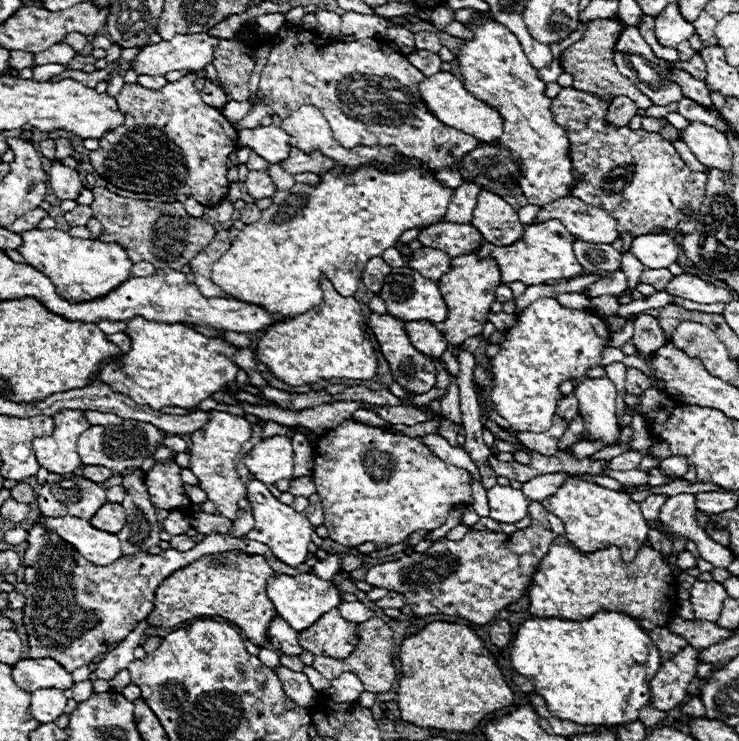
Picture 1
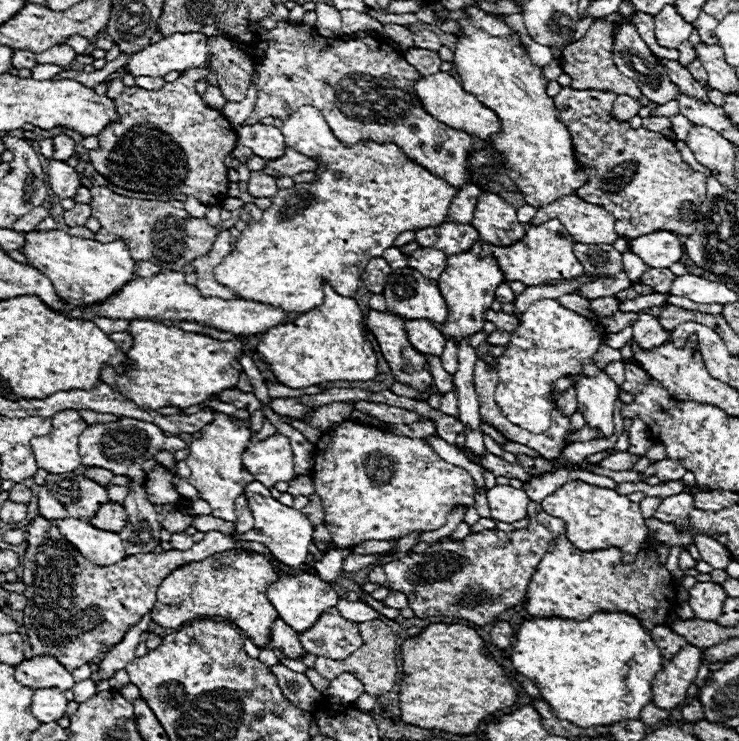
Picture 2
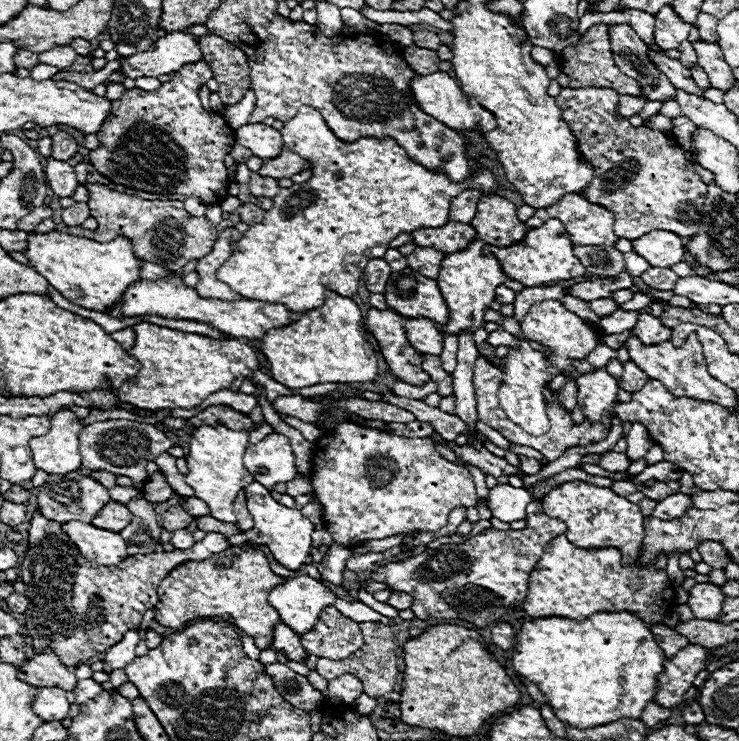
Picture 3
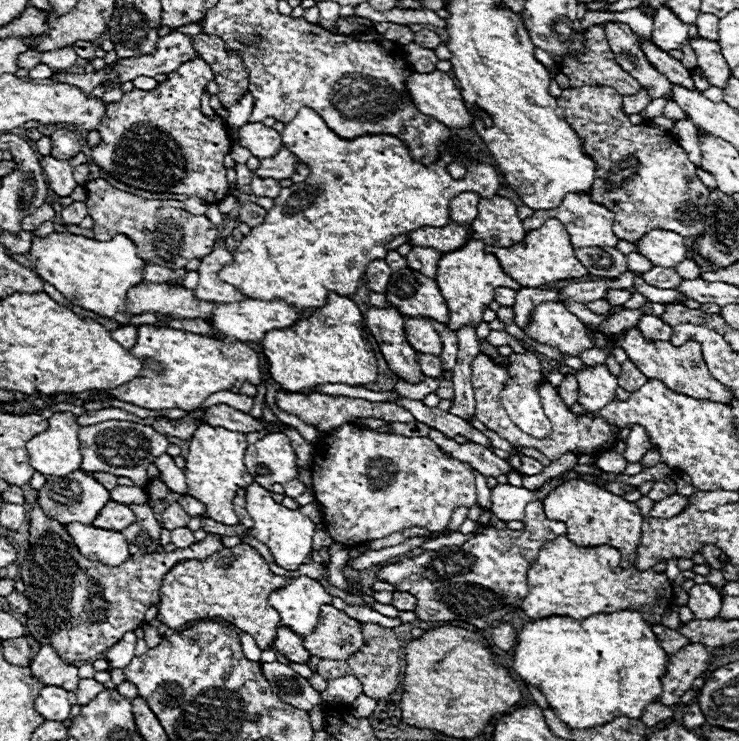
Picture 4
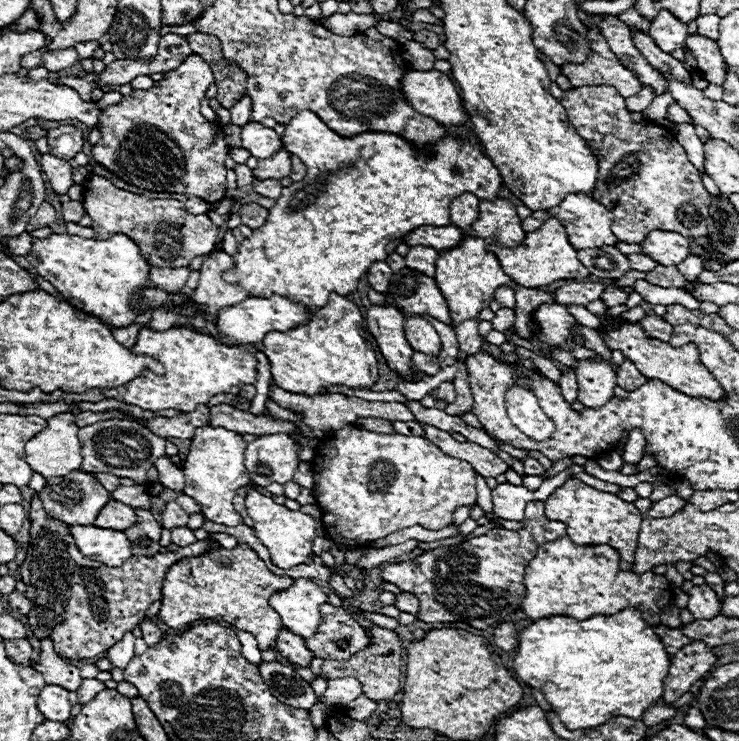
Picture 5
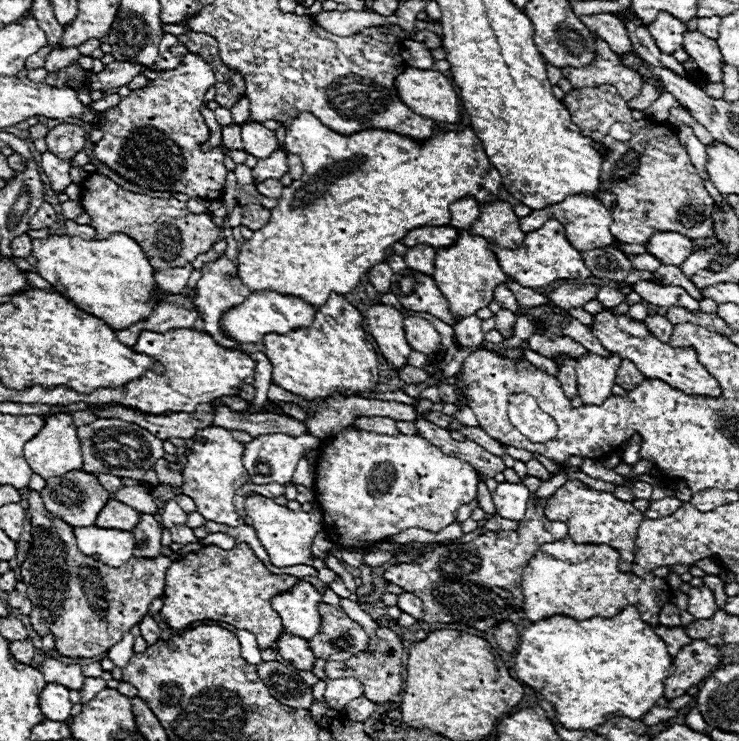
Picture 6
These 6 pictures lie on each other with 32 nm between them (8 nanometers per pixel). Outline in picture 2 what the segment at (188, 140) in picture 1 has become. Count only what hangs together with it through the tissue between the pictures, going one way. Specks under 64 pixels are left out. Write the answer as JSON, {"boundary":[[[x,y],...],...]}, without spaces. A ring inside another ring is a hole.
{"boundary":[[[206,66],[186,68],[178,80],[166,82],[160,90],[144,90],[138,86],[124,88],[124,92],[114,100],[120,120],[104,128],[104,132],[98,136],[100,146],[88,154],[96,172],[108,178],[112,184],[128,190],[148,194],[186,194],[198,198],[206,206],[220,206],[228,196],[230,184],[224,160],[236,146],[236,132],[218,110],[206,108],[200,94],[196,92],[196,84],[200,80],[206,82],[208,76],[210,70]]]}

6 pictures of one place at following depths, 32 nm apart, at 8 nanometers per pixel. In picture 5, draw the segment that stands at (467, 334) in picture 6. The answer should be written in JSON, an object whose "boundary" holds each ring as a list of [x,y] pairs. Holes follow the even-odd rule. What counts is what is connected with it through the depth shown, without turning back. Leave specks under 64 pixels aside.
{"boundary":[[[464,320],[464,324],[458,324],[456,330],[456,338],[460,344],[460,352],[462,354],[476,354],[484,342],[484,336],[478,334],[478,320]]]}

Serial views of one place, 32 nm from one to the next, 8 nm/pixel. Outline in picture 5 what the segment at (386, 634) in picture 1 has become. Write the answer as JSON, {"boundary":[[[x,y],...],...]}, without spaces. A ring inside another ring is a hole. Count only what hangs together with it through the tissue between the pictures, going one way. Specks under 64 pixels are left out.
{"boundary":[[[374,626],[368,634],[374,644],[368,648],[356,652],[356,656],[344,660],[344,662],[332,662],[326,660],[322,664],[322,676],[324,678],[344,678],[344,676],[356,676],[364,686],[364,696],[370,696],[370,700],[382,702],[392,700],[400,692],[400,678],[402,678],[402,640],[396,636],[394,630]]]}

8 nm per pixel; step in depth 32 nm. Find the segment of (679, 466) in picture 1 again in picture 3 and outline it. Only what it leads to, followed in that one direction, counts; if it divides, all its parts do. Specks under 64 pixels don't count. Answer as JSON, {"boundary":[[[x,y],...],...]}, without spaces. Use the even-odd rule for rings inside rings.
{"boundary":[[[658,462],[658,464],[654,464],[654,466],[648,466],[644,472],[640,472],[638,476],[634,476],[632,480],[626,478],[626,482],[634,482],[634,484],[644,484],[644,482],[648,482],[648,480],[670,482],[670,480],[680,480],[682,474],[684,474],[684,472],[682,472],[678,466],[674,466],[674,464],[670,464],[670,462]]]}

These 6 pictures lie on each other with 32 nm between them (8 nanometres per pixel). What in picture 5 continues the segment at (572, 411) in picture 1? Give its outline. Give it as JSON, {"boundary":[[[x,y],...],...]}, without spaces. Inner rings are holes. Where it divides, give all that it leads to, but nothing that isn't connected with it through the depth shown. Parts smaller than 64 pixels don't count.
{"boundary":[[[566,368],[558,380],[560,388],[562,388],[562,396],[568,400],[568,402],[574,402],[576,400],[576,394],[578,394],[578,384],[576,384],[576,376],[574,376],[574,368]]]}

